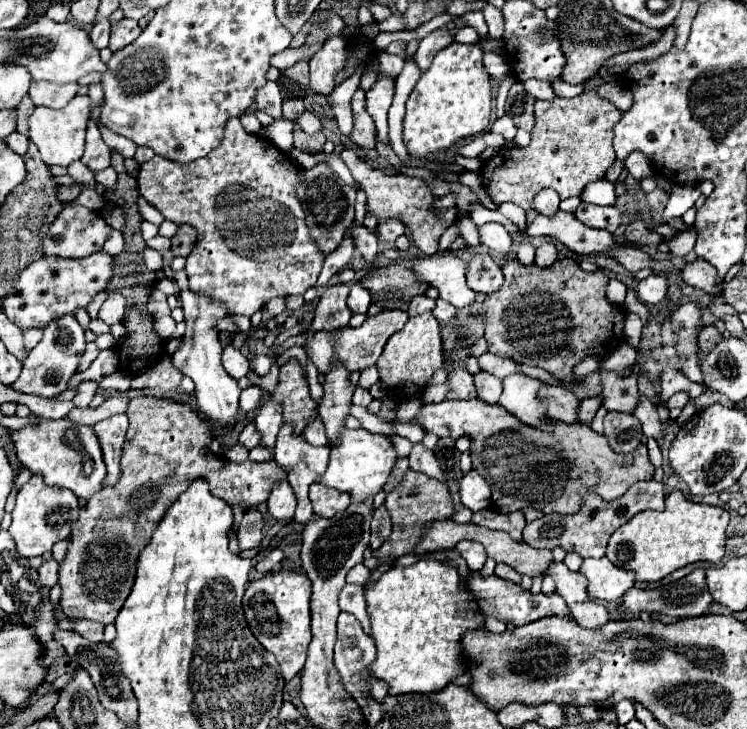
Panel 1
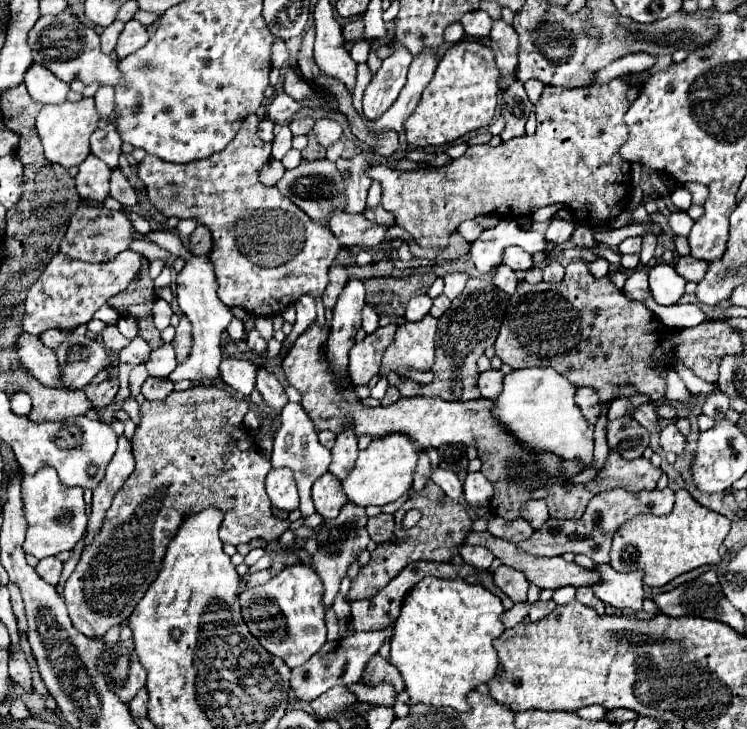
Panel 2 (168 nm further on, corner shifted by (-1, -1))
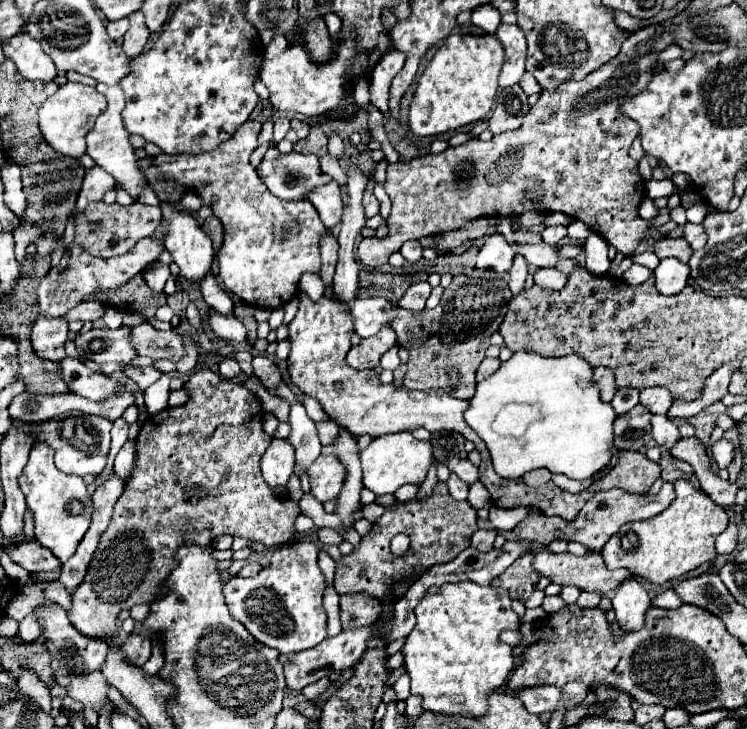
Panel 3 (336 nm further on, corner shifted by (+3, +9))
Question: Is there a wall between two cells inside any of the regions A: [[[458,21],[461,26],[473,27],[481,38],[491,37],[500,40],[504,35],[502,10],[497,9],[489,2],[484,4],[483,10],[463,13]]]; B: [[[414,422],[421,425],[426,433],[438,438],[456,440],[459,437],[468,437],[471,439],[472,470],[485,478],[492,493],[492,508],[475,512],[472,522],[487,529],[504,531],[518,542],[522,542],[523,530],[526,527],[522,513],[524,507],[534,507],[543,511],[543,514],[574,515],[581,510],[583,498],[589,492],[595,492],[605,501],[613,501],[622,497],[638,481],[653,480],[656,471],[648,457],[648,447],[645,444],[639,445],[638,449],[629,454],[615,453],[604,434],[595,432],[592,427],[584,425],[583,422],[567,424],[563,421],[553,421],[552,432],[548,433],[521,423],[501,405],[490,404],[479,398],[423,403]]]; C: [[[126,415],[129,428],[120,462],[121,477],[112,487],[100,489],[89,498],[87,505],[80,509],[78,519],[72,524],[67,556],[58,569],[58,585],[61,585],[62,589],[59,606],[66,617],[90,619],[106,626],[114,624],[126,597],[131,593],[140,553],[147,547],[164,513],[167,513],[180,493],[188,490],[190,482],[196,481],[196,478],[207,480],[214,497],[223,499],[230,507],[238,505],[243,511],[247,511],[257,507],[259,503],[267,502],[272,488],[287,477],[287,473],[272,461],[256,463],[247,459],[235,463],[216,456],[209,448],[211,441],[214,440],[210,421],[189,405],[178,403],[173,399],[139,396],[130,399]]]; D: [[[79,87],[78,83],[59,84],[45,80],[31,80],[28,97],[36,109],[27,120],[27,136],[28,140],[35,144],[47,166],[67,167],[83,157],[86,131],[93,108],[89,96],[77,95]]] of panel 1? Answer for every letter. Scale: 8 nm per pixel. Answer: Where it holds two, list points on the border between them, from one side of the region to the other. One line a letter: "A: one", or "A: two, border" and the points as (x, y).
A: two, border (482, 10), (481, 15), (486, 22), (488, 36)
B: two, border (491, 508), (504, 513), (521, 510)
C: one
D: two, border (77, 95), (60, 108), (36, 106)

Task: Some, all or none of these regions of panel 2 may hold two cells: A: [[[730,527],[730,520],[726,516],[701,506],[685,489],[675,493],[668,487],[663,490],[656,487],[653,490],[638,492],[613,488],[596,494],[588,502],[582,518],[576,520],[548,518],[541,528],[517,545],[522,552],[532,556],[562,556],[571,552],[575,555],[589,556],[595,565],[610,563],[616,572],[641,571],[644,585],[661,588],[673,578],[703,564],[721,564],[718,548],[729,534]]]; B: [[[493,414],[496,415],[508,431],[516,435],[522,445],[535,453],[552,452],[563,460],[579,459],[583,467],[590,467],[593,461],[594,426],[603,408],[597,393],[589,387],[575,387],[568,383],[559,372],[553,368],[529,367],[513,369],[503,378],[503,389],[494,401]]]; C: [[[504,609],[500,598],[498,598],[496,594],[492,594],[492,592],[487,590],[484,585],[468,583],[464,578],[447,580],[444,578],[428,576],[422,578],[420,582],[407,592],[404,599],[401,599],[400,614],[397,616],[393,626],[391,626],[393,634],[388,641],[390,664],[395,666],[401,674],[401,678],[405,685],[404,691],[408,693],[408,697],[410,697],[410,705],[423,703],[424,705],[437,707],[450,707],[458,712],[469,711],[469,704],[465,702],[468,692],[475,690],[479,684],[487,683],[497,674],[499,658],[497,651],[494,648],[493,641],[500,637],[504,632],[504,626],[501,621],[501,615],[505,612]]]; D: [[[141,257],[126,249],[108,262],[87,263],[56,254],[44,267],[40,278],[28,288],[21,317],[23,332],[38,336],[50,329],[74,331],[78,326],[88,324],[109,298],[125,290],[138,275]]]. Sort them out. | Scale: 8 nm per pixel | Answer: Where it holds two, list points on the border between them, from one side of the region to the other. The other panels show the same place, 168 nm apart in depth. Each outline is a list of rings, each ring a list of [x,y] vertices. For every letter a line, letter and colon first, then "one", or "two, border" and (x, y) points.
A: two, border (675, 493), (672, 508), (665, 515), (634, 515), (613, 534), (609, 562)
B: two, border (577, 387), (574, 393), (575, 403), (584, 420), (592, 425)
C: one
D: one

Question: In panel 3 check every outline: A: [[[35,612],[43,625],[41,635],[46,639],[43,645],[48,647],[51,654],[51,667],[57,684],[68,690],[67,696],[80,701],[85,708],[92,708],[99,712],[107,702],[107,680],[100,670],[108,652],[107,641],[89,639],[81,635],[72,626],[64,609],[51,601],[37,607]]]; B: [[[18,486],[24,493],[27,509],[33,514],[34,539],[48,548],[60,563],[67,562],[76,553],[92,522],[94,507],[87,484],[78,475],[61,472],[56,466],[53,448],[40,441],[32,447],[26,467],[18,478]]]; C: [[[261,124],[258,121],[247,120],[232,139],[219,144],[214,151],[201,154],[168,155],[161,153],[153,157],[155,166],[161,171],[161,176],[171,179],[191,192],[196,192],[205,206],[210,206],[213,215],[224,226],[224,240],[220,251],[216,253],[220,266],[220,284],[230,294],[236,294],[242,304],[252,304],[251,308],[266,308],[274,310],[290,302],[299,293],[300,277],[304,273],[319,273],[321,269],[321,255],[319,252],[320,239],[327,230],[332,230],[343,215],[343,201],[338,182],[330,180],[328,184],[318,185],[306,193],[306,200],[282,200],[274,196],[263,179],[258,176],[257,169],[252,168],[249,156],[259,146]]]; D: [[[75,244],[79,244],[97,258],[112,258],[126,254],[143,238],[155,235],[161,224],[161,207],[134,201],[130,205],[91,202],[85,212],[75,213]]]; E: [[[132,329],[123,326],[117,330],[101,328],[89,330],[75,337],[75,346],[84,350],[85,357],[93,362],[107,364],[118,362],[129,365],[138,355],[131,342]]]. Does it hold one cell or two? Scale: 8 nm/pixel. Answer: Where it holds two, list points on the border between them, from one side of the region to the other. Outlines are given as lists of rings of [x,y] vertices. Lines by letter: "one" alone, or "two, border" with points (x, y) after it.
A: one
B: one
C: two, border (306, 200), (315, 209), (320, 222), (327, 229)
D: one
E: one

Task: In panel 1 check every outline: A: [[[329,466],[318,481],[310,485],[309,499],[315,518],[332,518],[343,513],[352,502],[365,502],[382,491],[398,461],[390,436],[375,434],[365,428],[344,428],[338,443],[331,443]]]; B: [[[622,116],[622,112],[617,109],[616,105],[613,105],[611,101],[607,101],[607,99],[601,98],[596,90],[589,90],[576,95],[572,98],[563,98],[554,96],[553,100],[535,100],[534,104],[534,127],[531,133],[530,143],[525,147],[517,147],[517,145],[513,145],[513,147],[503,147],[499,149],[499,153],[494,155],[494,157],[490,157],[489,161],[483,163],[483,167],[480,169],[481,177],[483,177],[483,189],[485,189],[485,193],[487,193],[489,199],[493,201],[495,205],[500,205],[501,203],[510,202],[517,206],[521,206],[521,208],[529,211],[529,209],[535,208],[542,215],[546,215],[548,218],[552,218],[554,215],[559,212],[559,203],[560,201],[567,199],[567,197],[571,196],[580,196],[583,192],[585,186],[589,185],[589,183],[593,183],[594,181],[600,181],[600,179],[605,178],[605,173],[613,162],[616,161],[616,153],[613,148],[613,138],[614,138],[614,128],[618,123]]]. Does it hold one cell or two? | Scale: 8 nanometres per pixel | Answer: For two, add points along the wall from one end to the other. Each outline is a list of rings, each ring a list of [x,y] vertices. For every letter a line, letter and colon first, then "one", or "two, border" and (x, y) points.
A: two, border (317, 482), (346, 492), (352, 501)
B: two, border (562, 199), (552, 188), (545, 187), (532, 199), (532, 207)

